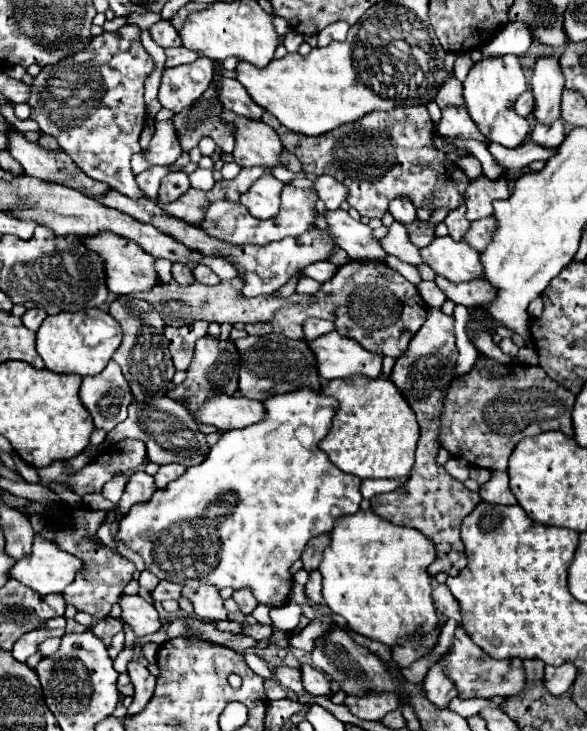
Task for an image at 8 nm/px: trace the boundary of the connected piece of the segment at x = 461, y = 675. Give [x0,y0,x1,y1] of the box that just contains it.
[437,626,525,700]

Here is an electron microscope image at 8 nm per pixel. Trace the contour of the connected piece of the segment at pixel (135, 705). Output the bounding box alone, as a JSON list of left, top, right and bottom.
[127,660,155,714]

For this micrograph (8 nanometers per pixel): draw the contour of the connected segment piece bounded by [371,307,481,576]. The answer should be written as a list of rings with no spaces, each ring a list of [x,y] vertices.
[[[428,307],[425,324],[421,326],[419,334],[415,334],[415,338],[411,340],[411,346],[407,348],[407,352],[403,356],[399,356],[395,362],[391,380],[397,384],[397,388],[409,400],[409,404],[419,420],[419,426],[421,426],[421,438],[417,444],[415,466],[411,470],[407,484],[393,492],[377,494],[375,498],[371,498],[371,508],[379,516],[387,518],[393,524],[415,528],[435,542],[437,560],[429,568],[431,576],[435,576],[439,572],[457,576],[467,566],[465,544],[459,536],[459,526],[461,526],[463,518],[481,502],[479,494],[469,492],[463,486],[463,482],[451,478],[449,472],[443,466],[437,466],[437,462],[435,462],[435,456],[439,450],[439,414],[443,410],[441,392],[453,374],[453,364],[459,354],[457,346],[455,346],[453,324],[455,324],[453,316],[443,314],[441,308]]]

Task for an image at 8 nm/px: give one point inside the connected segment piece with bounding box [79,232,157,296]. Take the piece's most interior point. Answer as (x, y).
(129, 269)

